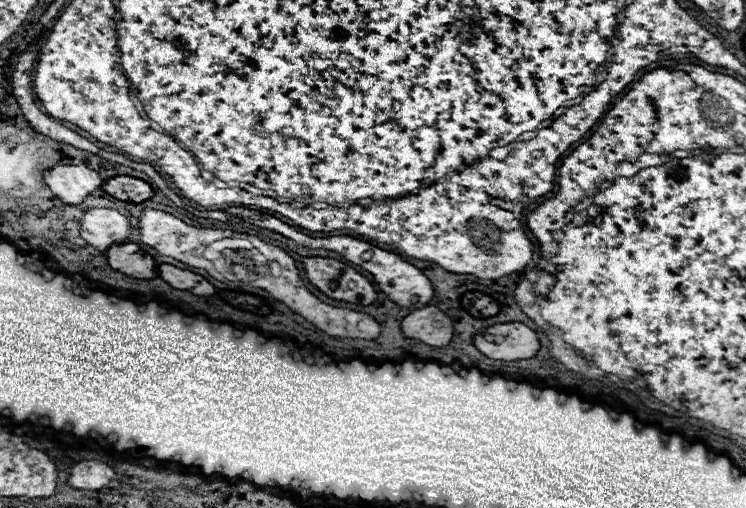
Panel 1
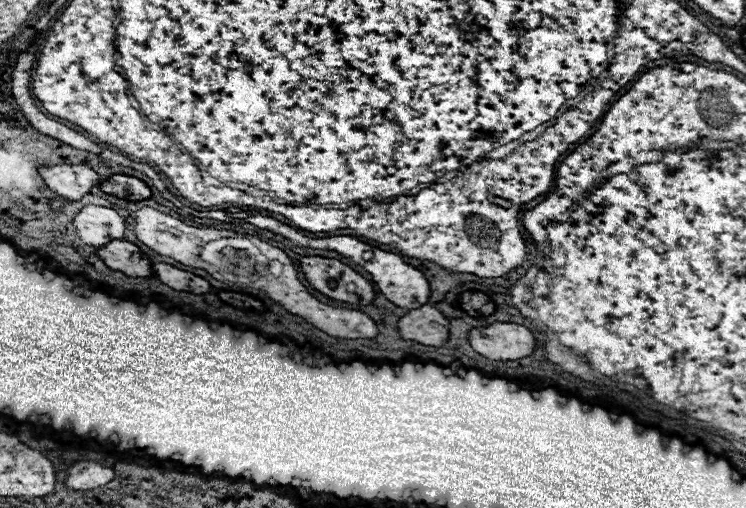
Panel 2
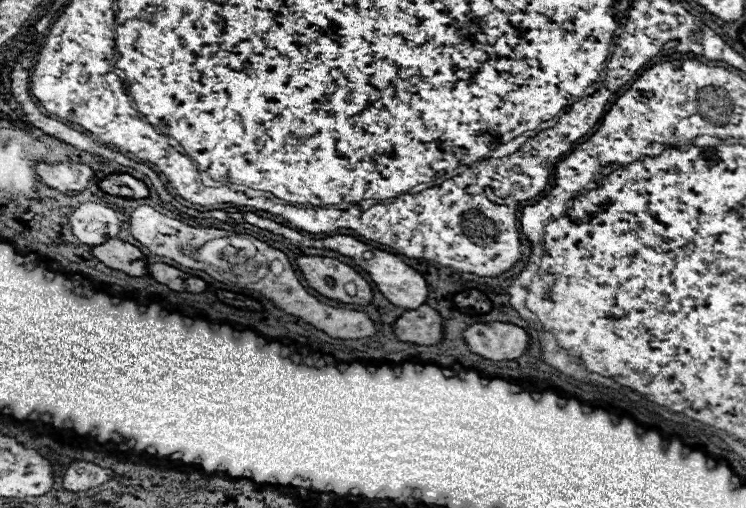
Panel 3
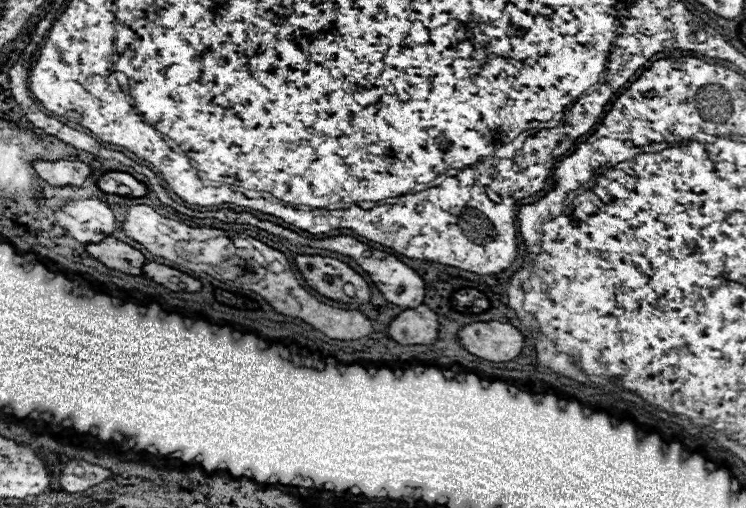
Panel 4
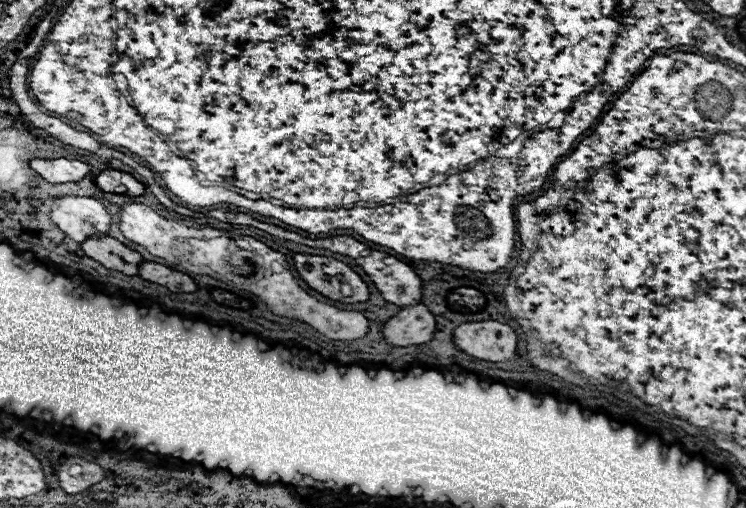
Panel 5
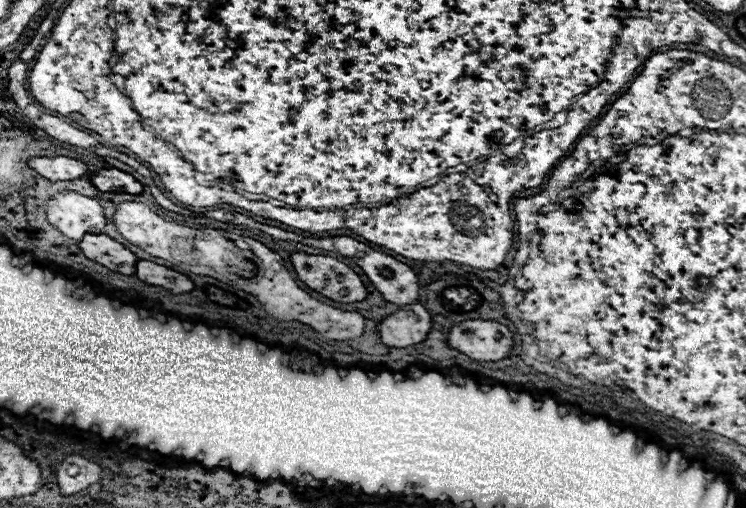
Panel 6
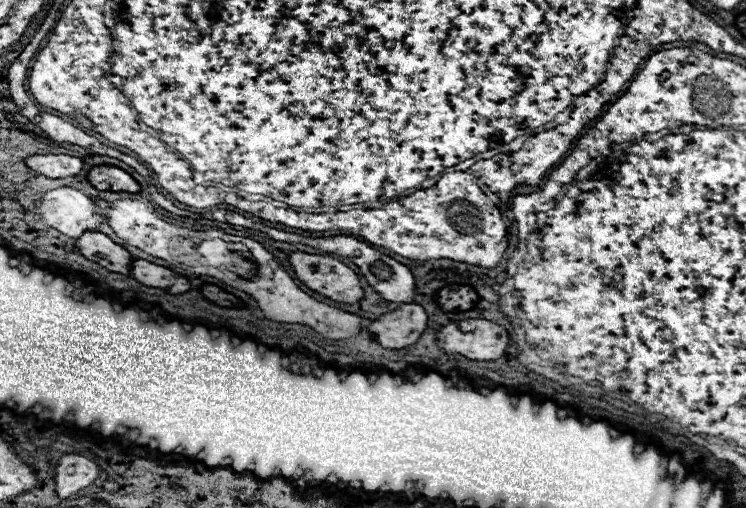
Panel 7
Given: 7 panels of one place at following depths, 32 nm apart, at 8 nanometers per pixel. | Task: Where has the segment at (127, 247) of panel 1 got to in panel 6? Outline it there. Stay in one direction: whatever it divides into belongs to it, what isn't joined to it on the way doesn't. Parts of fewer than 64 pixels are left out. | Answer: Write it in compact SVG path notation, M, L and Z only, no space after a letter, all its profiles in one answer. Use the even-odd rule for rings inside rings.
M106 234L84 236L78 246L86 254L86 258L100 262L102 266L106 266L114 272L120 272L120 274L126 274L126 276L136 272L136 262L140 258Z

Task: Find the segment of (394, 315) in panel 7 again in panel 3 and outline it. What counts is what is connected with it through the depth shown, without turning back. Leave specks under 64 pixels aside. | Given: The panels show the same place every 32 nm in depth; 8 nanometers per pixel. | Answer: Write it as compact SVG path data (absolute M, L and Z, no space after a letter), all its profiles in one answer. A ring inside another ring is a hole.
M422 304L416 310L406 310L396 320L394 334L402 342L434 346L444 340L444 320L434 308Z

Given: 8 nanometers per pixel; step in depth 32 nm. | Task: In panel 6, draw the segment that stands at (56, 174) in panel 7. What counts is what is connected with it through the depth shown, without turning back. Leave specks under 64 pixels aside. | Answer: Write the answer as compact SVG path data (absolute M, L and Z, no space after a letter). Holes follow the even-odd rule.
M56 156L56 158L30 158L28 166L36 170L40 176L44 176L50 182L58 180L76 180L86 174L86 164L76 160L76 158L66 158L66 156Z

